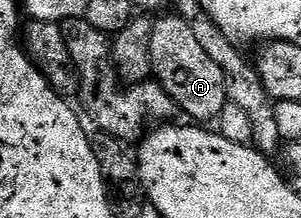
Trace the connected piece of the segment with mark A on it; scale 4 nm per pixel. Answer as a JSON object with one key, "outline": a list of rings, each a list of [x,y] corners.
{"outline":[[[159,16],[154,21],[151,45],[153,80],[173,98],[183,114],[190,116],[187,118],[198,123],[210,123],[210,120],[213,122],[220,117],[228,102],[224,71],[211,55],[200,47],[192,27],[188,27],[182,17],[166,16]]]}

